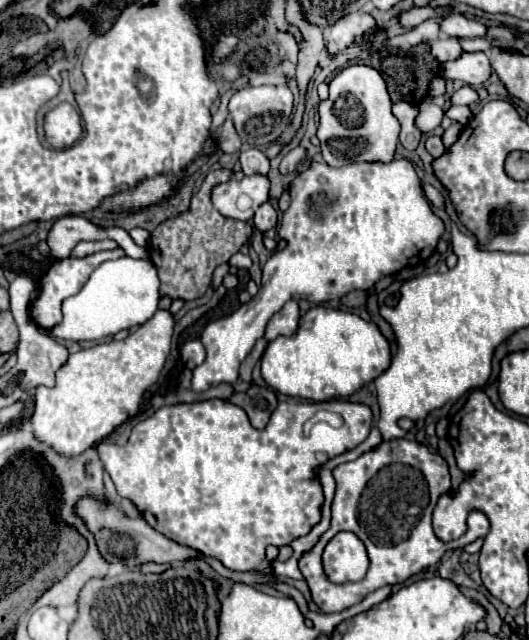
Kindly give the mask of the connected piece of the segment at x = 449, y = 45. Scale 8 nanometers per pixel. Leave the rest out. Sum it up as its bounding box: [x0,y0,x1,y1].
[432,38,462,62]

